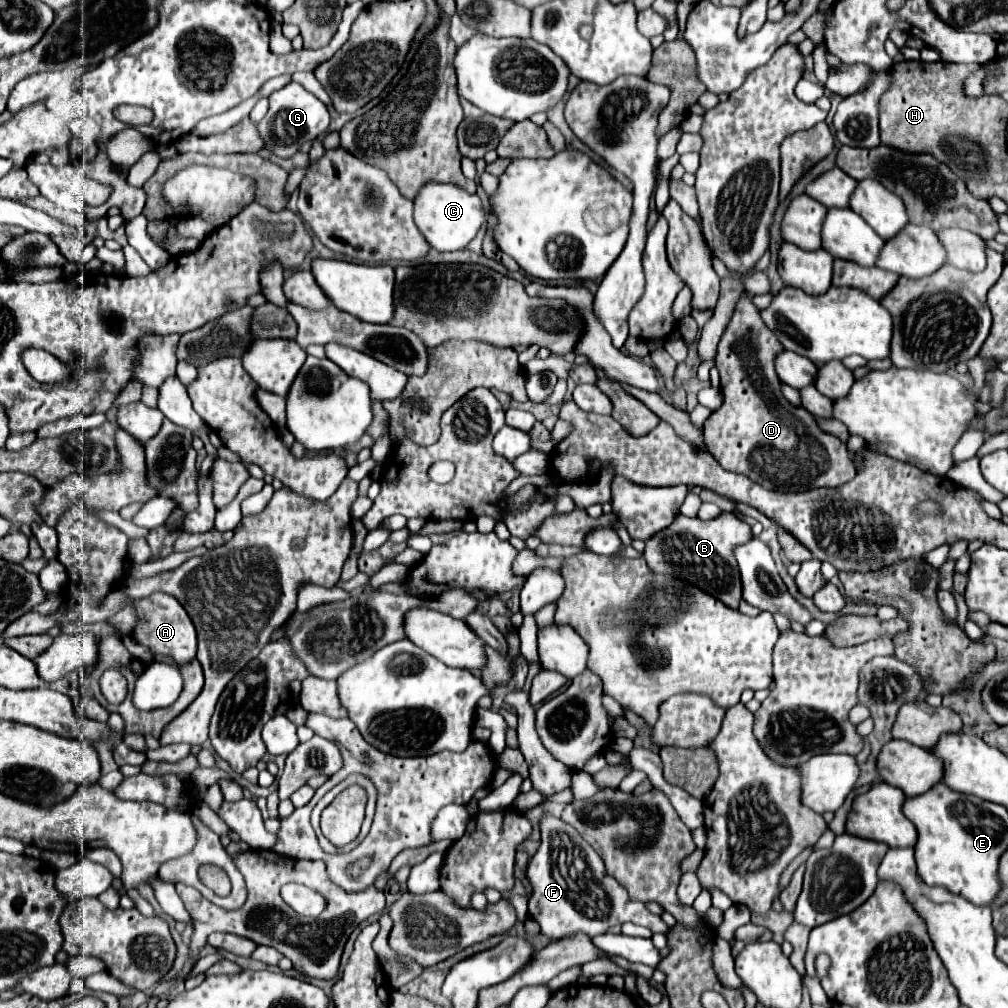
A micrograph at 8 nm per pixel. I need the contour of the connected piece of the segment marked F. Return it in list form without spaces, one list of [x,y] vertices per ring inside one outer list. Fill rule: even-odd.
[[[544,816],[540,822],[540,832],[542,842],[528,862],[526,872],[532,884],[528,904],[530,916],[540,924],[544,936],[548,936],[550,940],[562,940],[582,932],[588,938],[594,938],[608,932],[608,928],[624,922],[634,922],[650,928],[652,932],[666,934],[668,926],[662,922],[662,918],[652,914],[646,904],[632,900],[628,890],[616,878],[608,878],[602,858],[572,826],[558,818]],[[578,858],[586,864],[582,874],[580,870],[574,870],[574,860]]]

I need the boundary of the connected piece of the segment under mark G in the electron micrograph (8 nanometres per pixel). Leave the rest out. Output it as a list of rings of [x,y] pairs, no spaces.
[[[290,82],[284,88],[270,94],[270,110],[264,116],[264,120],[258,124],[260,136],[266,140],[266,146],[272,148],[272,152],[280,158],[288,158],[298,152],[298,146],[306,140],[316,140],[318,136],[328,132],[330,114],[328,108],[310,94],[302,84]]]

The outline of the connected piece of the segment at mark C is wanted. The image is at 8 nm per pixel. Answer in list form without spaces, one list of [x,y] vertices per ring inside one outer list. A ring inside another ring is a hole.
[[[430,182],[414,200],[414,222],[432,248],[440,252],[454,252],[466,248],[468,242],[474,240],[474,236],[486,222],[486,210],[476,194],[468,194],[454,184]]]

